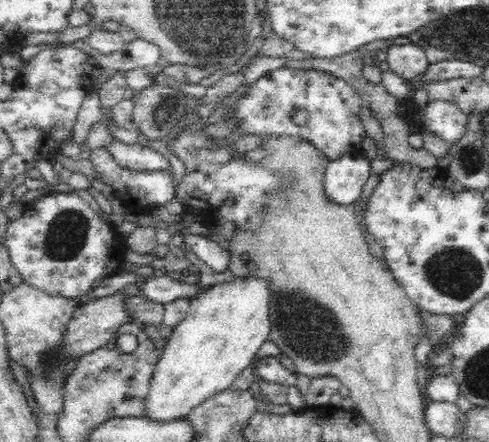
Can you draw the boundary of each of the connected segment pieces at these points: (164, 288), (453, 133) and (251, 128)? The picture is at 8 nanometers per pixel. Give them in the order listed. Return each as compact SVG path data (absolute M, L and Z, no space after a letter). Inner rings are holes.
M150 276L142 280L137 280L141 286L139 294L146 295L162 303L169 303L178 298L191 299L198 294L202 294L208 288L202 284L187 284L175 278L168 276L162 277Z
M442 97L421 105L421 119L425 129L435 132L448 142L455 143L466 132L469 114L454 101Z
M276 68L262 74L252 88L237 102L232 117L241 118L234 136L258 134L271 138L296 136L314 144L331 159L350 155L354 148L368 138L368 129L364 121L362 95L352 84L337 78L332 72L316 70L291 70ZM297 106L310 109L312 120L304 128L296 128L288 120L290 110Z

